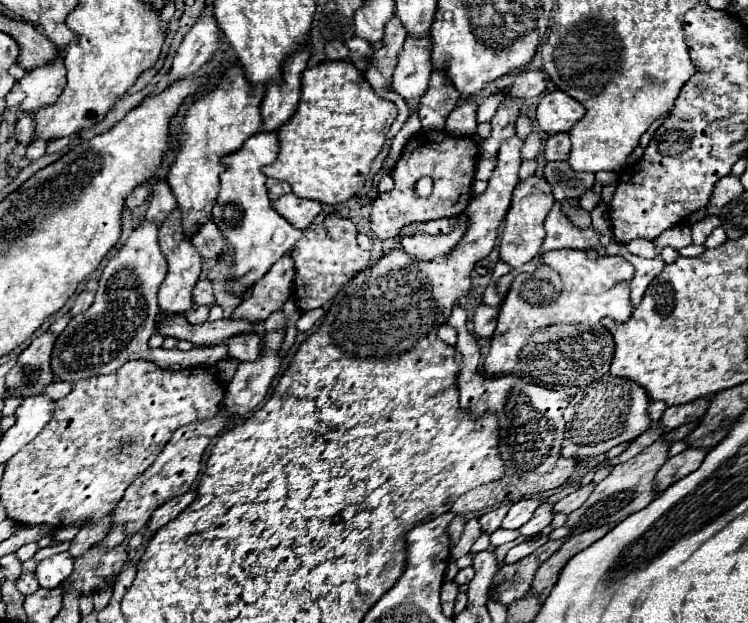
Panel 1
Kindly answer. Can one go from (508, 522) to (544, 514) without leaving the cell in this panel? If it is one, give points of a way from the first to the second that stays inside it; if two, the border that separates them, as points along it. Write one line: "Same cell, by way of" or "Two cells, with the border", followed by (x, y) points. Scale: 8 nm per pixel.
Two cells, with the border (519, 530), (519, 527), (531, 519), (537, 507), (543, 502)

